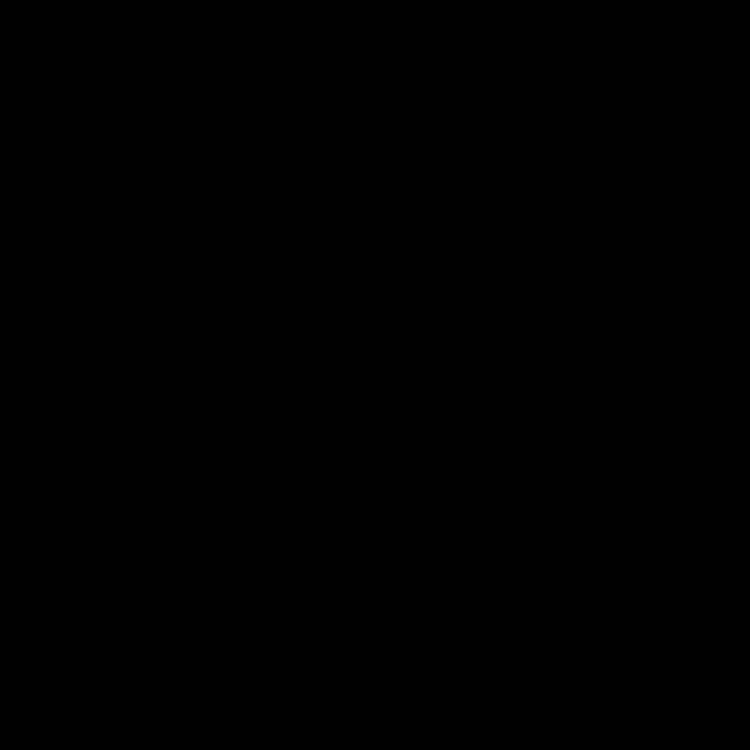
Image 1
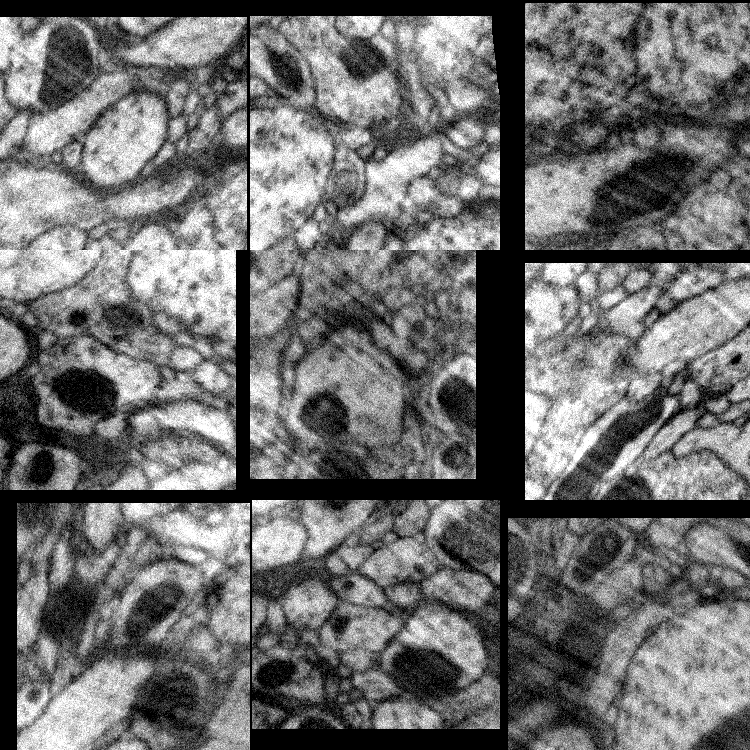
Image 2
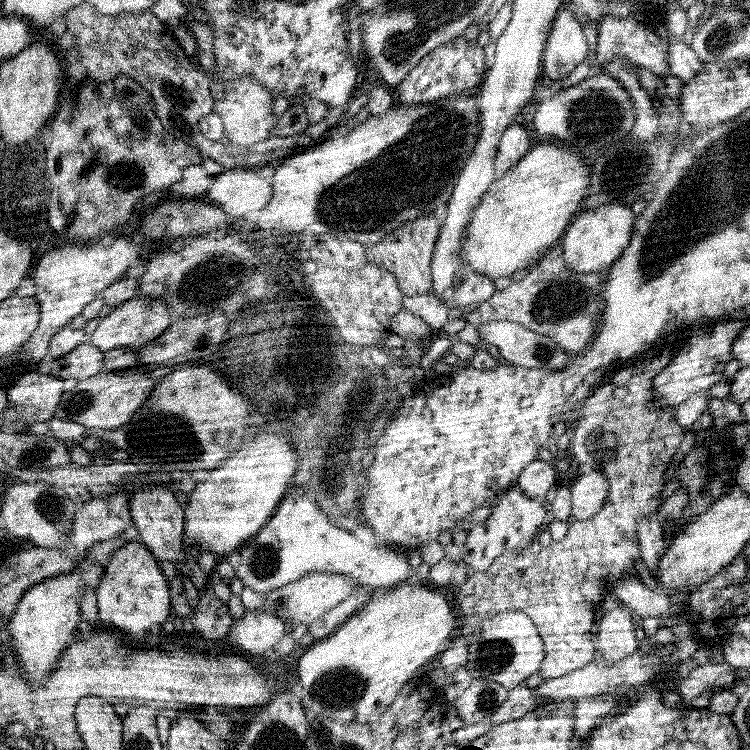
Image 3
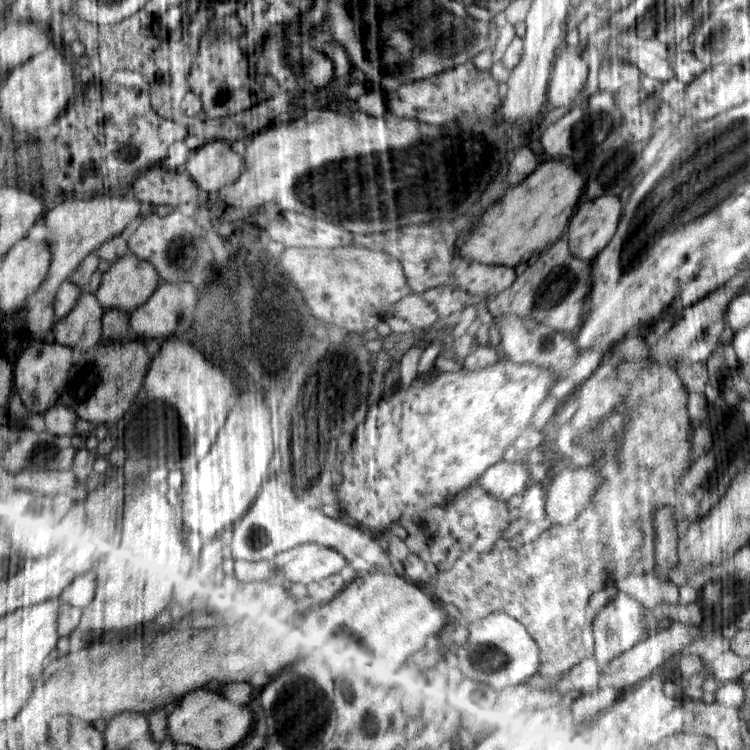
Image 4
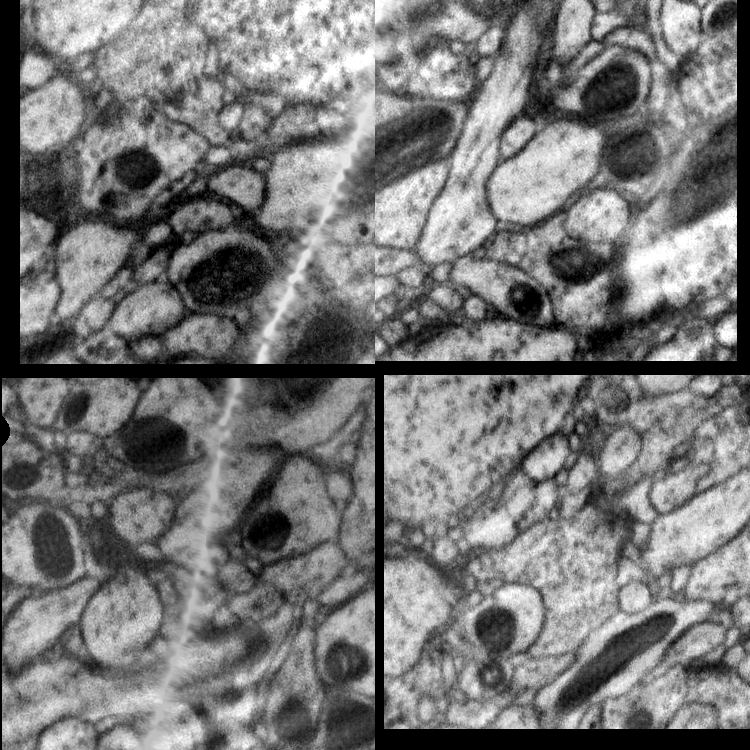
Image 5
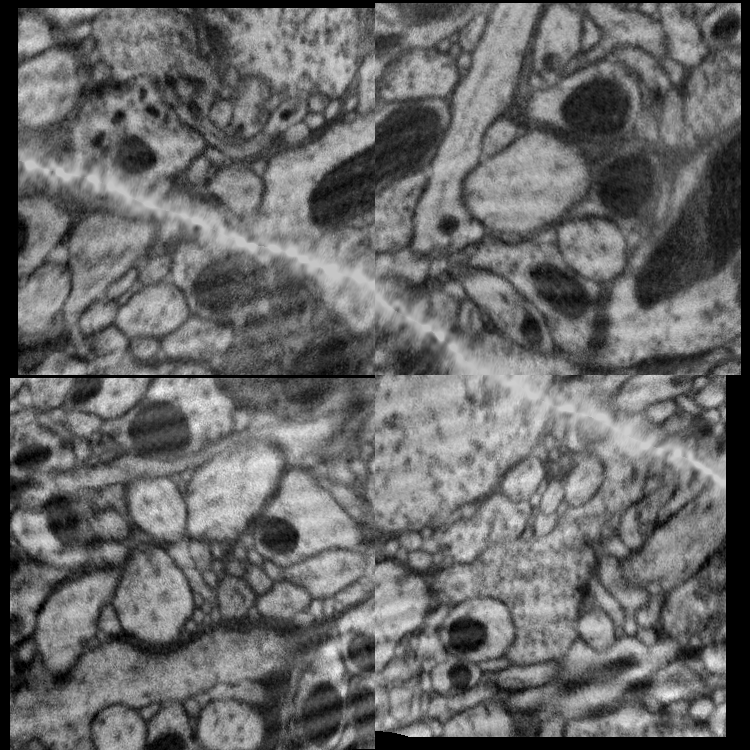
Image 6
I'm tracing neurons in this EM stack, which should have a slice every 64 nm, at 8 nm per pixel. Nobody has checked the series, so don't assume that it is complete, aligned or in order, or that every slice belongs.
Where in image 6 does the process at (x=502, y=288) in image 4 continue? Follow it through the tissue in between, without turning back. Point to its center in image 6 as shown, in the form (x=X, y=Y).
(x=442, y=224)

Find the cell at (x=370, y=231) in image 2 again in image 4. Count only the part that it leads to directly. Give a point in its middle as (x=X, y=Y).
(x=571, y=490)

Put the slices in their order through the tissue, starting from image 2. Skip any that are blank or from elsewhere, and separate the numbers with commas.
2, 5, 6, 3, 4

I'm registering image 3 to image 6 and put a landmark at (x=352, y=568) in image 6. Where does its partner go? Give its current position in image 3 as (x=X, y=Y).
(x=329, y=593)

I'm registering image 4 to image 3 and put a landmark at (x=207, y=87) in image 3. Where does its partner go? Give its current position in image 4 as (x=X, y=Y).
(x=190, y=64)

